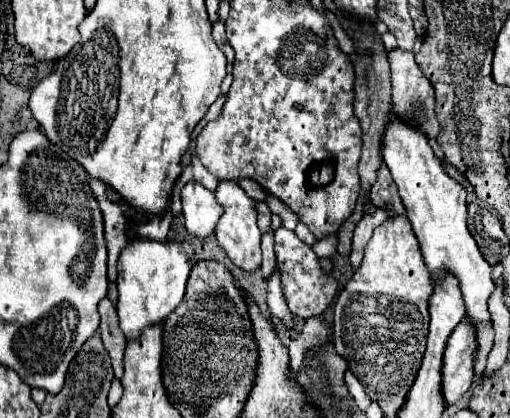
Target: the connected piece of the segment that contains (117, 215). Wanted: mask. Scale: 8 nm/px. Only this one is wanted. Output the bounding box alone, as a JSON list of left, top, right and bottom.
[85,171,127,283]

